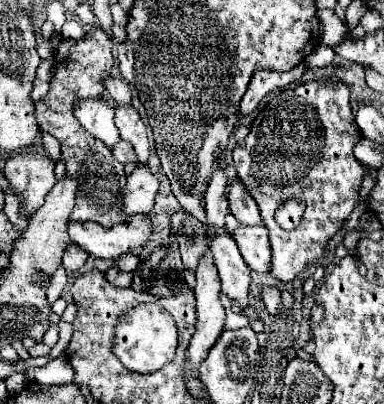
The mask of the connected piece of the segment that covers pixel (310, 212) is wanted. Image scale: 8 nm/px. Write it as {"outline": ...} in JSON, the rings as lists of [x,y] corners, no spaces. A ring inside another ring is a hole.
{"outline":[[[335,79],[307,81],[293,89],[285,87],[285,89],[271,91],[263,99],[245,141],[233,147],[233,161],[235,161],[237,177],[247,185],[249,193],[255,197],[261,211],[261,219],[269,229],[271,277],[275,277],[277,281],[291,281],[303,271],[303,267],[321,259],[325,253],[327,241],[335,235],[337,229],[341,229],[345,219],[351,215],[351,211],[359,203],[359,185],[363,181],[365,167],[353,155],[353,147],[361,141],[361,131],[353,119],[355,117],[351,113],[349,89],[345,83],[335,81]],[[291,197],[303,199],[307,209],[295,231],[283,231],[275,223],[273,213],[283,201]]]}

